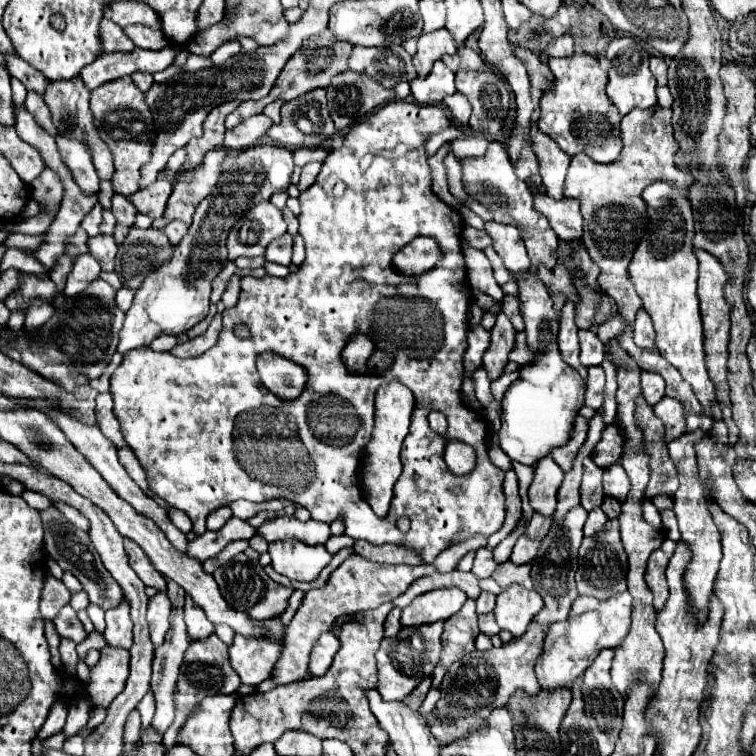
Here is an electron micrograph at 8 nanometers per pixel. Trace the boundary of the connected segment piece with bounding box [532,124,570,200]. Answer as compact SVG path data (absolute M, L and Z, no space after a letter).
M532 124L532 150L540 162L542 184L546 186L546 194L554 200L564 198L564 178L570 166L570 156L558 148L558 144L542 134L536 124Z

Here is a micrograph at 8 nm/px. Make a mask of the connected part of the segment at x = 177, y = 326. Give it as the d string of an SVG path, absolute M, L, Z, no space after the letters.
M254 146L238 154L236 166L228 172L222 172L212 196L204 198L198 204L188 234L178 246L174 246L172 260L150 272L144 278L142 286L136 290L134 302L126 312L126 320L120 330L120 354L148 346L158 334L178 336L182 332L188 332L208 314L210 284L228 262L226 236L230 224L234 224L236 218L240 218L246 212L246 208L252 208L260 202L268 202L270 196L276 192L286 192L292 184L292 170L294 162L292 152L288 148Z

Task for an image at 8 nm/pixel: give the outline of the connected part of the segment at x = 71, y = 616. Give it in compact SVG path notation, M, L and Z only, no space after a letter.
M70 606L64 608L64 610L60 612L60 616L56 616L54 626L56 626L56 630L58 630L58 634L60 634L62 638L72 638L76 644L86 638L86 630L82 628L80 620L76 618L76 612L74 612Z

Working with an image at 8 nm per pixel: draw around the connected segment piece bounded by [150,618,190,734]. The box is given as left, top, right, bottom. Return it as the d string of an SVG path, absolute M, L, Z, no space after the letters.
M180 618L180 620L172 620L172 626L164 638L164 644L154 650L150 692L156 698L156 714L150 726L158 734L164 734L168 726L174 722L174 712L176 712L174 694L176 694L178 670L188 646L190 646L190 638L186 632L186 624Z

